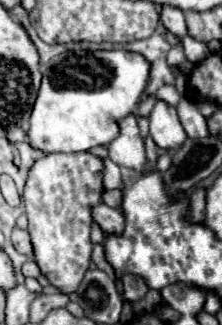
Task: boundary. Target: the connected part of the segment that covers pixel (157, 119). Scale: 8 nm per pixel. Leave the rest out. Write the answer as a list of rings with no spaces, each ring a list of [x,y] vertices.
[[[158,100],[150,114],[150,136],[164,150],[176,150],[186,140],[186,132],[178,120],[176,108],[164,100]]]

